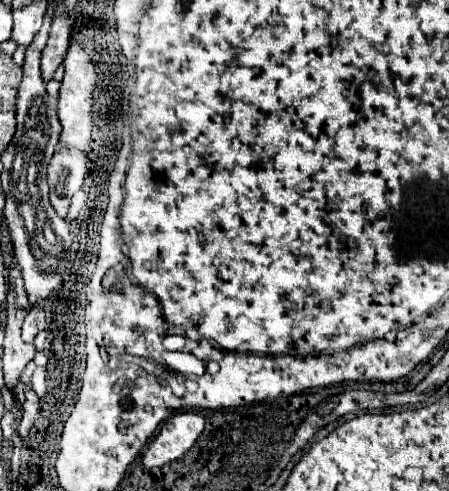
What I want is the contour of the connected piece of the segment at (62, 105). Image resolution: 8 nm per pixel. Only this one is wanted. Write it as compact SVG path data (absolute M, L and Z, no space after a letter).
M76 39L70 41L70 49L64 59L64 69L66 73L60 87L60 99L58 99L58 117L62 123L60 143L86 149L88 147L88 109L92 107L92 99L94 99L92 93L98 85L98 71L92 57L84 51L84 47Z

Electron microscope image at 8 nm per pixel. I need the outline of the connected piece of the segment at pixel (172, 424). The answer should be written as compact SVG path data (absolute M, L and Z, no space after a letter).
M196 411L170 417L142 455L144 467L162 467L184 457L204 431L204 417Z

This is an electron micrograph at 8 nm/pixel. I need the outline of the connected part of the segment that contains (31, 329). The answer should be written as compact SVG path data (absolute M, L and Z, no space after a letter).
M36 305L32 307L32 311L28 313L28 317L24 319L24 325L22 325L22 339L26 343L34 343L34 337L46 329L46 317L44 317L44 309L42 305Z

